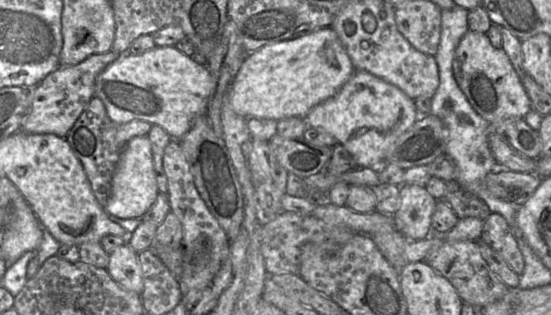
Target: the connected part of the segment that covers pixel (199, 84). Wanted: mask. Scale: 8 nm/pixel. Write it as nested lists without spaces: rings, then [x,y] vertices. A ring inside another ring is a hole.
[[[155,46],[140,55],[120,54],[95,81],[95,95],[103,101],[112,121],[147,121],[162,127],[172,139],[181,139],[196,119],[206,114],[215,89],[212,73],[175,46]]]

